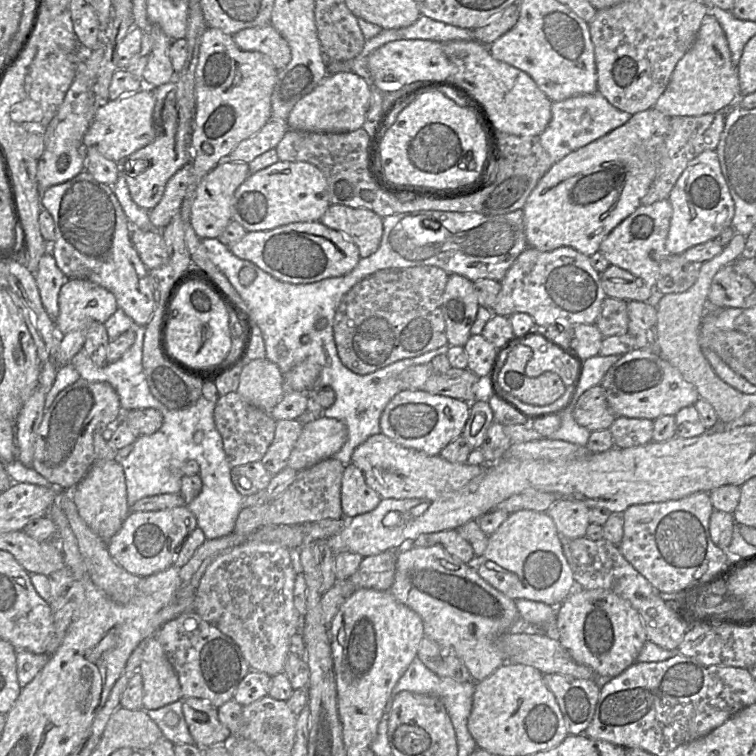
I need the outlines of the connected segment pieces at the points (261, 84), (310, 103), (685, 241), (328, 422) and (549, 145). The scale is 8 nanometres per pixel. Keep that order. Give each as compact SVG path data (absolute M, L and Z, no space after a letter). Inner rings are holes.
M208 27L202 36L198 64L195 72L195 94L196 108L193 118L193 130L191 132L191 148L193 152L192 166L195 174L195 182L192 186L197 186L199 182L221 161L228 160L229 154L237 147L237 145L247 138L255 135L267 122L272 118L271 112L271 96L277 81L278 69L273 65L270 58L258 51L244 51L237 47L233 40L233 36L224 33L218 28Z
M352 71L328 74L321 83L294 105L286 124L288 129L309 132L351 132L363 126L369 110L370 98L370 83L358 74Z
M716 150L704 151L688 164L668 200L672 206L672 217L665 249L671 255L681 255L694 246L714 240L725 228L731 226L735 213L734 201L723 177Z
M320 417L303 425L287 466L297 472L331 458L348 438L347 427L337 419Z
M599 92L552 102L551 113L549 124L538 138L540 144L552 159L552 164L560 161L571 152L622 126L632 116L614 107Z

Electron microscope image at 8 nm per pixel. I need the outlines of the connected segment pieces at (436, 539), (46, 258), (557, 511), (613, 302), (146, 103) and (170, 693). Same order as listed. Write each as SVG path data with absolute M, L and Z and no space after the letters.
M458 529L422 534L409 546L442 546L449 554L465 564L475 556L471 544Z
M51 252L46 253L40 259L37 272L35 273L35 280L42 304L53 321L59 315L59 292L67 279L68 277L57 266Z
M558 498L547 513L553 519L562 538L576 539L586 536L589 507L578 500Z
M606 297L595 325L604 337L628 333L627 301Z
M143 85L143 88L135 93L130 93L117 100L110 100L98 107L84 135L84 146L96 147L106 158L121 163L125 158L155 139L152 120L155 102L151 89Z
M155 636L148 638L138 668L143 682L142 710L154 710L182 700L175 669Z

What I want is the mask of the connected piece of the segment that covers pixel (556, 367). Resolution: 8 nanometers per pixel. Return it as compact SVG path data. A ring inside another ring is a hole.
M530 336L521 341L533 351L532 358L526 365L526 375L537 377L546 371L558 374L566 387L574 380L577 362L561 348L548 343L540 336Z

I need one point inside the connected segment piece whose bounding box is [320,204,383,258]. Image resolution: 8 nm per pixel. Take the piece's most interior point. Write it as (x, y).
(362, 226)

